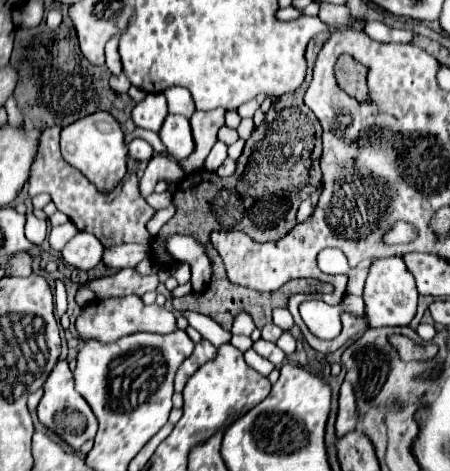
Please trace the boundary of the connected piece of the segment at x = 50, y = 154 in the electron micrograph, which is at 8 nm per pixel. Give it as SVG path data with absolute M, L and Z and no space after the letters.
M52 126L42 132L40 152L32 166L32 178L28 182L30 196L42 194L42 192L50 194L56 208L64 212L76 224L78 230L94 234L102 242L104 248L126 244L126 242L116 242L116 240L150 240L152 242L152 236L148 234L146 224L156 214L156 210L148 206L148 202L140 196L136 174L126 174L120 186L120 192L114 192L114 194L98 192L92 182L88 182L82 174L76 174L78 170L74 170L60 156L60 130L62 126Z

